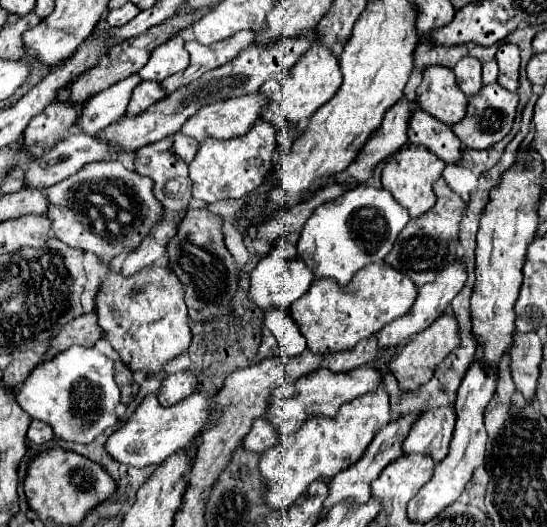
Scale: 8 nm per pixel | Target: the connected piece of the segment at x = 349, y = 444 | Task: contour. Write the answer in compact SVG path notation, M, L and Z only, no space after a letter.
M380 383L376 389L352 399L350 403L344 403L334 417L308 417L306 423L302 423L302 427L296 433L278 435L278 443L262 453L260 465L258 465L260 475L266 481L266 493L264 493L266 503L272 509L288 509L306 491L306 487L314 479L318 479L318 477L332 479L338 471L354 465L364 455L364 451L370 445L376 431L380 427L384 427L386 423L390 423L390 401L388 401L388 391L386 391L384 383Z

